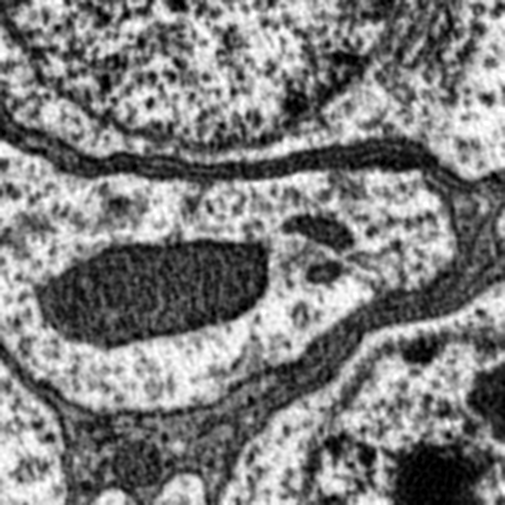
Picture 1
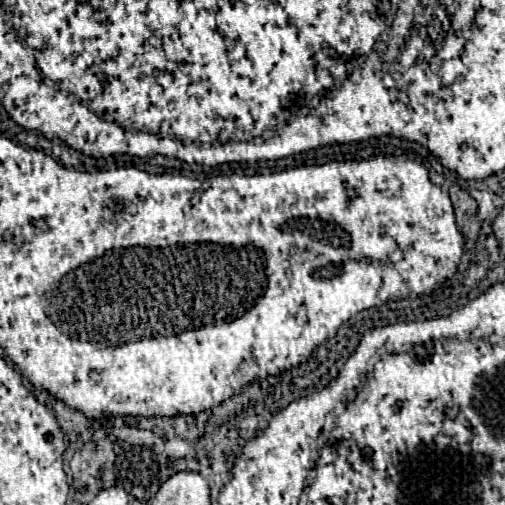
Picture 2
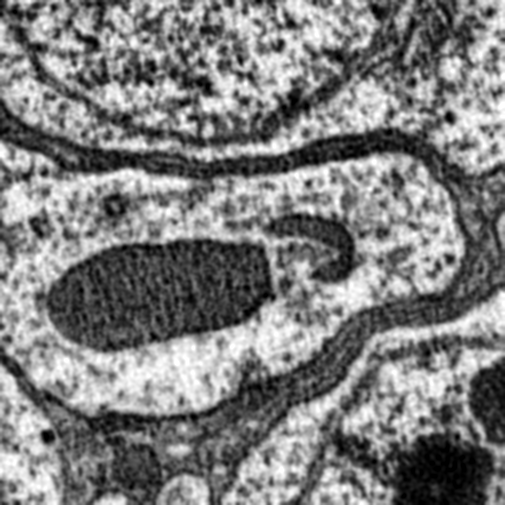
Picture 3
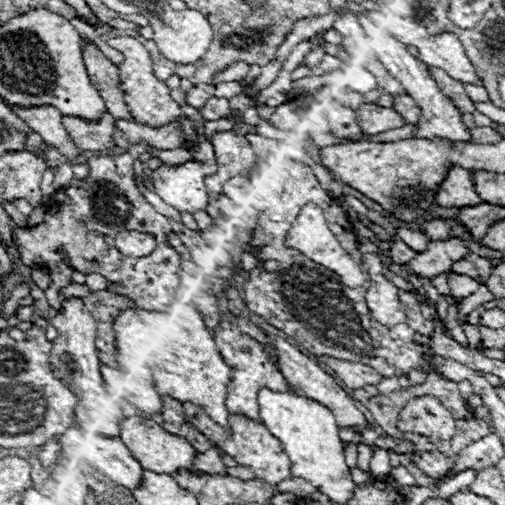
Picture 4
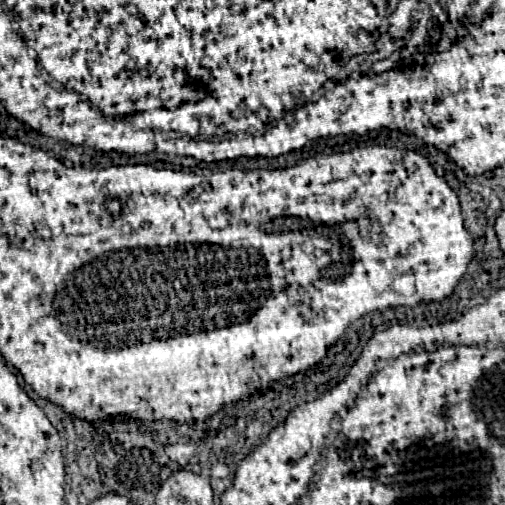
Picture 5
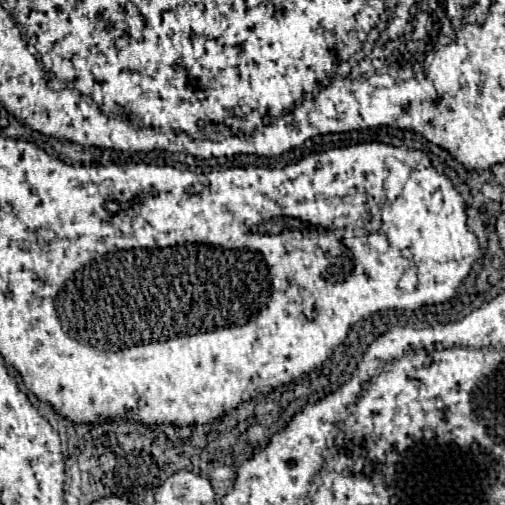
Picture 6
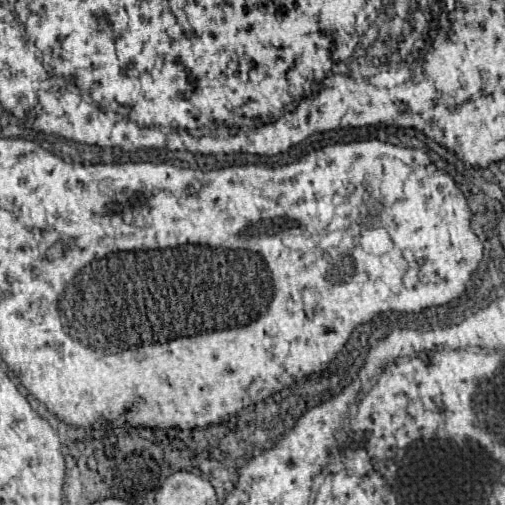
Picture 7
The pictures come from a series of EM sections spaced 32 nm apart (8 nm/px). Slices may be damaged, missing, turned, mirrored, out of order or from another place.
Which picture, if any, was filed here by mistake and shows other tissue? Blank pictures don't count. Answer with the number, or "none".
4

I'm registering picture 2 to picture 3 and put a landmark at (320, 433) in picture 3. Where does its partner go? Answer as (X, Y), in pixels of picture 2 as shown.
(320, 433)

